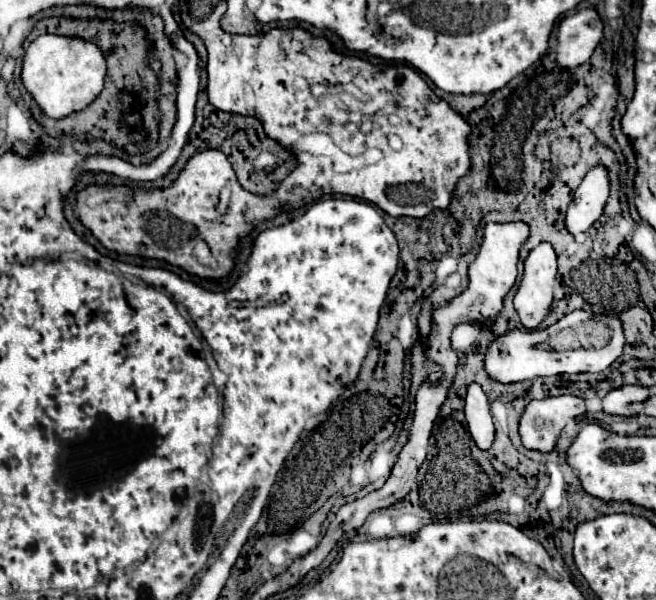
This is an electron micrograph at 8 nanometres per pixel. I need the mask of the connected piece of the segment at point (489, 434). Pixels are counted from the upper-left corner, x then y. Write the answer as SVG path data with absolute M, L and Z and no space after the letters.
M471 384L467 388L467 404L465 404L465 416L469 424L469 432L475 440L475 444L481 450L489 450L495 438L495 426L491 420L487 396L481 390L479 384Z

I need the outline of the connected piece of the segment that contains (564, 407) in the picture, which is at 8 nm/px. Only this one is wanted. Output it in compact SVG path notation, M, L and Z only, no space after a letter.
M553 396L529 402L519 424L523 446L543 454L553 452L565 424L581 414L585 414L585 402L577 396Z

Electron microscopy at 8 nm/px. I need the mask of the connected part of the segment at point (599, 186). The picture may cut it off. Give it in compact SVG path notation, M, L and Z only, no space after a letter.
M603 164L593 166L585 174L581 186L573 196L573 202L569 204L567 218L565 218L567 230L571 234L577 234L591 228L591 224L597 222L597 218L603 214L609 192L611 192L609 168Z

